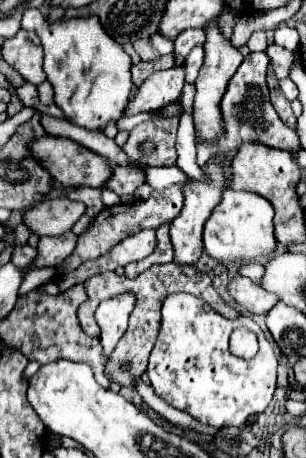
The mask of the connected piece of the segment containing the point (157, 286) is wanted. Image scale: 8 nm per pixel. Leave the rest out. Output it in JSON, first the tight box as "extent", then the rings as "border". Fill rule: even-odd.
{"extent":[79,263,239,389],"border":[[[167,263],[167,265],[153,265],[151,269],[147,269],[145,273],[141,273],[137,279],[127,279],[124,275],[119,276],[117,273],[101,273],[101,275],[93,275],[89,277],[89,281],[85,283],[85,290],[88,296],[87,301],[81,305],[79,311],[79,319],[81,319],[81,327],[89,337],[99,337],[100,329],[95,321],[95,311],[102,300],[108,299],[113,293],[133,293],[135,295],[135,309],[129,317],[129,331],[125,331],[123,339],[117,343],[111,361],[107,367],[121,367],[123,363],[129,363],[129,371],[117,371],[115,373],[115,381],[123,383],[129,389],[135,389],[135,381],[147,371],[147,363],[149,363],[149,353],[155,345],[155,339],[159,335],[161,329],[161,303],[165,301],[165,297],[169,297],[171,293],[193,293],[197,297],[201,297],[207,305],[211,305],[217,313],[221,313],[223,317],[237,317],[239,311],[233,309],[231,305],[227,305],[217,291],[213,289],[213,281],[205,271],[195,269],[193,265],[179,265],[179,263]]]}

